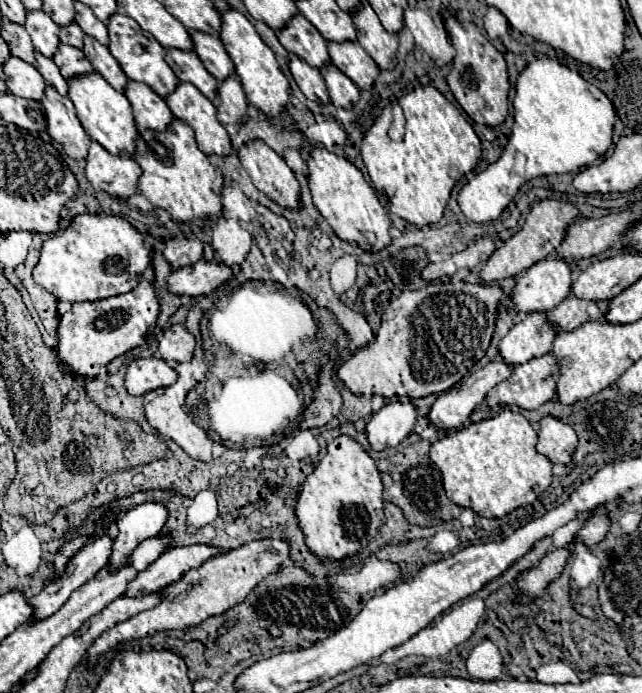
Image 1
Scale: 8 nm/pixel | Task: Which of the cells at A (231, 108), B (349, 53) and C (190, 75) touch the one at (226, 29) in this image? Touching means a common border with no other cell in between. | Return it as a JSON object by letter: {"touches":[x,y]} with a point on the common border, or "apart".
{"A":{"touches":[241,86]},"B":"apart","C":"apart"}

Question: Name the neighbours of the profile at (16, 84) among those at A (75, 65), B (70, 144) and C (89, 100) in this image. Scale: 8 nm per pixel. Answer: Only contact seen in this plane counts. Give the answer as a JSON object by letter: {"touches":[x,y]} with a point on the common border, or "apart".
{"A":"apart","B":{"touches":[43,92]},"C":"apart"}

